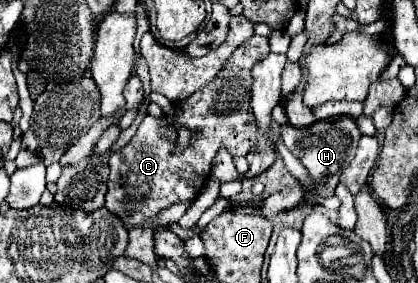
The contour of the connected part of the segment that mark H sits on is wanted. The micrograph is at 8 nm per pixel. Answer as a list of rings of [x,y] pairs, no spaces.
[[[338,117],[332,121],[316,121],[310,127],[292,127],[290,123],[282,125],[282,141],[290,149],[294,157],[302,161],[302,165],[310,171],[314,177],[314,191],[308,191],[308,201],[332,197],[334,189],[338,185],[340,173],[348,167],[348,163],[354,159],[360,131],[352,117]]]

